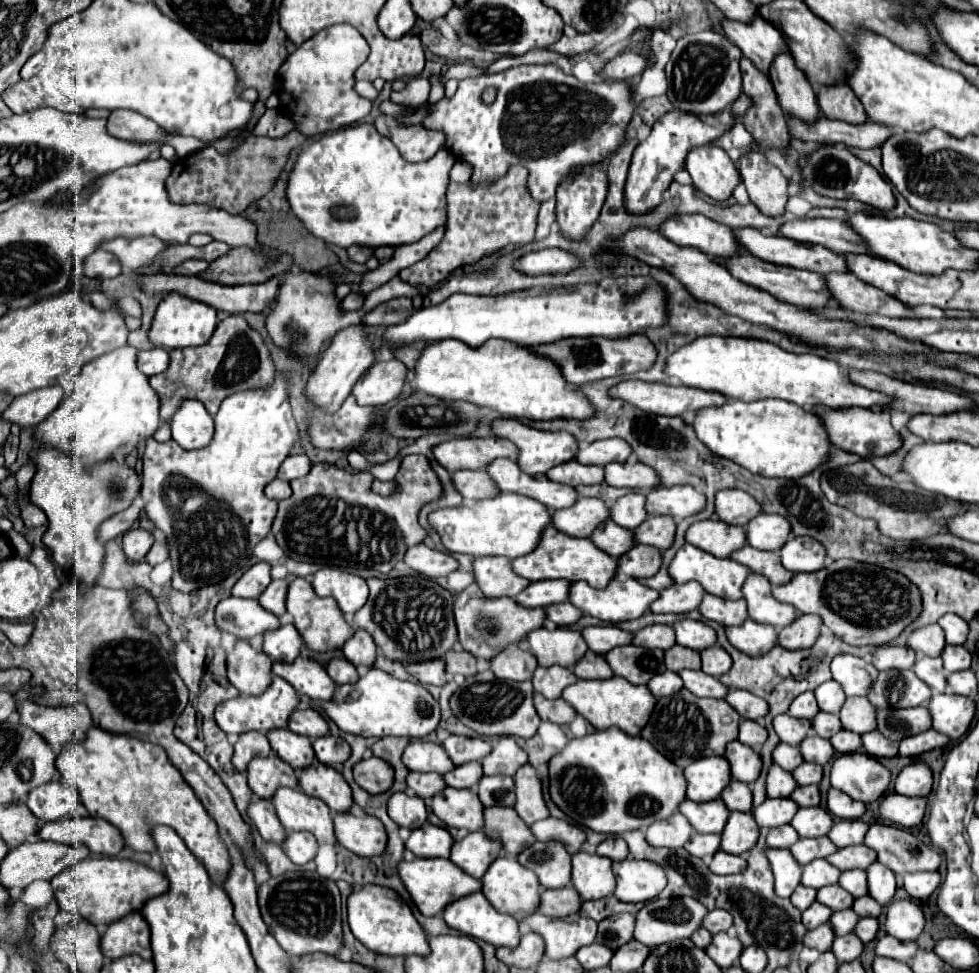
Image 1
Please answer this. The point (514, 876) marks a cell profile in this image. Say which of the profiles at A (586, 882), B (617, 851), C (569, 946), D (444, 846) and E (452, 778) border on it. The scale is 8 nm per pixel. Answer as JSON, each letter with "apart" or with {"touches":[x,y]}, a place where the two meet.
{"A":"apart","B":"apart","C":{"touches":[529,914]},"D":"apart","E":"apart"}

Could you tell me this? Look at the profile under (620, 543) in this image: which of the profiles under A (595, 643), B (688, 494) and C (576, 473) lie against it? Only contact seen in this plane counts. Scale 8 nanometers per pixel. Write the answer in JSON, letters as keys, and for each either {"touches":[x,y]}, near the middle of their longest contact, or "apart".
{"A":"apart","B":"apart","C":"apart"}

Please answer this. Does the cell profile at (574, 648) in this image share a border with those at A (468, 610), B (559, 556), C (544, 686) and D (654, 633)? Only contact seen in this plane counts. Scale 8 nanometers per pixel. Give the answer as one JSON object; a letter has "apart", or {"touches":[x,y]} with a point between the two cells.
{"A":{"touches":[530,632]},"B":"apart","C":{"touches":[555,664]},"D":"apart"}

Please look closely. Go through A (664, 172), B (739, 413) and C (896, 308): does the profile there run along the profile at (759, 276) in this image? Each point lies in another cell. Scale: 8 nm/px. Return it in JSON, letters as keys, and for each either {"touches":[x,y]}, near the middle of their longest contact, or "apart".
{"A":"apart","B":"apart","C":{"touches":[828,291]}}

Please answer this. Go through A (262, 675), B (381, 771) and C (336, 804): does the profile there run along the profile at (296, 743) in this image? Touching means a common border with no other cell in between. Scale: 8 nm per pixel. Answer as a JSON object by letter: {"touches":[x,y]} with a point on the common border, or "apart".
{"A":"apart","B":"apart","C":{"touches":[307,766]}}

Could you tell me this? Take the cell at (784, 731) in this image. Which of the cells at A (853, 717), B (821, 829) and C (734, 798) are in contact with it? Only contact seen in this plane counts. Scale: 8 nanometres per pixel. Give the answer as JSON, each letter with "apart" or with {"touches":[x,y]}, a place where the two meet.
{"A":"apart","B":"apart","C":"apart"}

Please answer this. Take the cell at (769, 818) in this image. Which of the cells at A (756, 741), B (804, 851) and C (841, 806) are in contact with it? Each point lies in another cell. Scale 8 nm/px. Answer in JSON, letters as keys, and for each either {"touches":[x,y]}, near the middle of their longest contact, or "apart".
{"A":"apart","B":"apart","C":"apart"}

